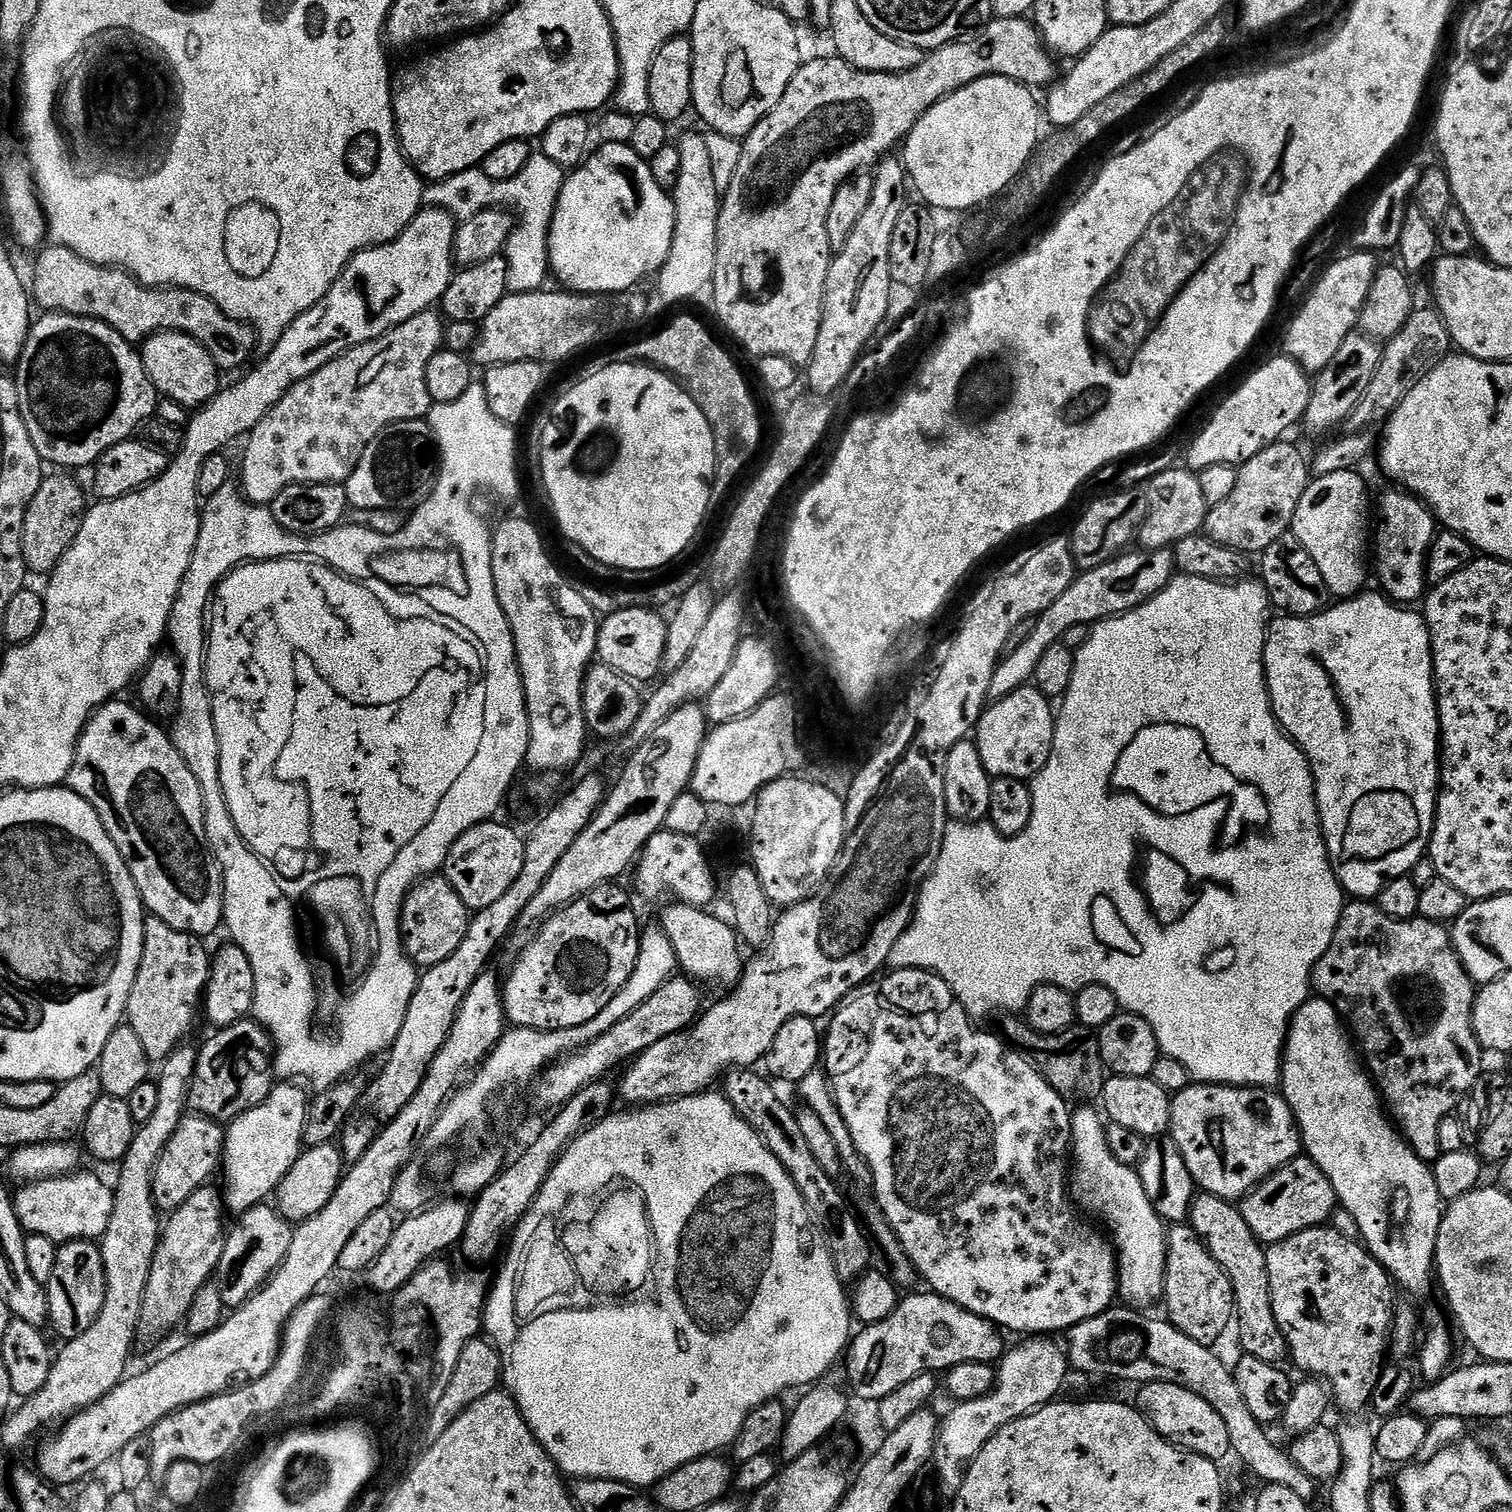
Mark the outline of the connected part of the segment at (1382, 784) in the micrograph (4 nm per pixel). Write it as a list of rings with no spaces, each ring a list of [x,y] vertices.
[[[1365,590],[1359,596],[1341,599],[1336,605],[1333,603],[1312,616],[1277,615],[1277,620],[1275,617],[1269,623],[1268,640],[1264,643],[1264,681],[1268,683],[1272,712],[1288,737],[1304,752],[1304,757],[1312,768],[1312,782],[1316,786],[1316,809],[1320,811],[1320,827],[1336,880],[1349,897],[1367,901],[1375,898],[1382,886],[1386,886],[1386,882],[1409,875],[1413,871],[1411,868],[1420,859],[1425,859],[1428,843],[1432,841],[1432,825],[1436,823],[1436,797],[1440,788],[1440,716],[1436,713],[1432,639],[1428,633],[1428,624],[1419,611],[1409,610],[1389,600],[1379,591],[1376,592]]]

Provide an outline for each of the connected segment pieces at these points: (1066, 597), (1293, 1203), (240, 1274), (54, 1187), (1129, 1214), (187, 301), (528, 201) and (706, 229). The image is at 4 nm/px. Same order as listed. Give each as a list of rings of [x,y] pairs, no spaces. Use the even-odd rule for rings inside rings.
[[[1149,548],[1147,550],[1125,551],[1115,558],[1105,559],[1104,563],[1089,572],[1080,572],[1072,585],[1039,616],[1035,617],[1029,636],[1018,650],[1007,653],[996,665],[994,678],[990,678],[989,701],[1006,698],[1014,690],[1025,687],[1031,681],[1034,670],[1038,670],[1038,661],[1050,646],[1061,643],[1066,630],[1073,626],[1089,626],[1107,620],[1109,616],[1120,616],[1123,612],[1142,606],[1150,598],[1162,591],[1176,572],[1176,557],[1172,548]]]
[[[1312,1160],[1310,1162],[1304,1162],[1306,1164],[1306,1172],[1302,1170],[1296,1170],[1296,1174],[1288,1174],[1286,1176],[1280,1176],[1282,1169],[1278,1169],[1276,1172],[1270,1174],[1264,1181],[1256,1185],[1256,1189],[1262,1190],[1262,1194],[1266,1198],[1274,1198],[1274,1206],[1266,1202],[1264,1208],[1266,1214],[1256,1214],[1256,1239],[1261,1244],[1267,1246],[1269,1244],[1277,1244],[1282,1242],[1286,1238],[1290,1238],[1294,1234],[1298,1234],[1302,1230],[1310,1230],[1311,1228],[1318,1228],[1327,1225],[1331,1221],[1332,1216],[1338,1209],[1338,1201],[1336,1198],[1336,1191],[1334,1186],[1330,1186],[1330,1178],[1326,1178],[1326,1174],[1322,1174],[1322,1170]],[[1280,1178],[1288,1178],[1288,1180],[1294,1180],[1298,1182],[1298,1188],[1282,1188],[1278,1194],[1276,1194],[1276,1184],[1272,1180],[1280,1180]],[[1274,1212],[1274,1214],[1272,1214]],[[1276,1220],[1284,1220],[1288,1222],[1288,1228],[1286,1230],[1280,1230],[1278,1226],[1274,1226]]]
[[[272,1206],[249,1208],[237,1220],[240,1221],[233,1228],[231,1225],[230,1231],[227,1233],[224,1249],[222,1250],[222,1258],[214,1273],[214,1283],[221,1294],[221,1302],[224,1303],[225,1309],[228,1310],[243,1307],[253,1293],[256,1293],[267,1284],[269,1277],[272,1276],[286,1258],[287,1251],[290,1250],[290,1242],[294,1231],[293,1225],[285,1220],[279,1211]]]
[[[77,1170],[66,1176],[52,1176],[49,1180],[34,1180],[14,1196],[16,1213],[25,1233],[50,1238],[57,1246],[70,1240],[99,1241],[110,1222],[114,1210],[113,1189],[108,1188],[92,1172]]]
[[[1080,1106],[1072,1112],[1070,1196],[1081,1209],[1084,1207],[1097,1216],[1095,1219],[1110,1237],[1116,1250],[1119,1299],[1133,1309],[1148,1310],[1164,1295],[1166,1224],[1154,1210],[1150,1198],[1146,1198],[1139,1171],[1118,1162],[1118,1158],[1110,1154],[1106,1124],[1097,1112],[1092,1106]]]
[[[44,246],[39,249],[40,257],[36,260],[36,269],[32,272],[32,284],[30,280],[30,296],[37,305],[44,307],[45,313],[63,312],[65,316],[81,316],[87,320],[101,320],[106,326],[110,326],[126,342],[133,346],[143,345],[144,341],[158,332],[181,332],[194,342],[198,342],[214,358],[217,368],[221,373],[228,374],[235,368],[240,368],[252,356],[252,351],[257,351],[258,341],[255,332],[241,320],[230,318],[218,305],[210,302],[202,294],[198,294],[189,288],[149,288],[140,283],[136,277],[123,268],[110,268],[107,264],[95,264],[69,248],[59,246]]]
[[[532,162],[525,166],[522,174],[509,180],[490,178],[484,173],[483,167],[477,166],[445,180],[429,183],[424,189],[422,200],[427,207],[442,208],[460,222],[485,212],[487,208],[503,206],[513,213],[520,212],[520,217],[515,217],[512,233],[502,253],[508,260],[508,290],[509,293],[538,292],[545,287],[544,279],[550,276],[548,230],[552,225],[552,214],[564,181],[563,175],[536,176],[535,163]]]
[[[688,132],[676,145],[681,155],[681,173],[671,193],[675,208],[674,236],[671,238],[670,254],[657,275],[660,298],[668,304],[688,300],[711,285],[720,201],[703,135]]]

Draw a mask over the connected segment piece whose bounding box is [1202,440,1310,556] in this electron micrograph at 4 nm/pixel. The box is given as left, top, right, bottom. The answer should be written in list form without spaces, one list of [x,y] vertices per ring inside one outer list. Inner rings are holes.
[[[1279,440],[1248,459],[1237,472],[1238,481],[1233,493],[1209,509],[1202,530],[1219,545],[1254,556],[1291,529],[1298,502],[1310,483],[1310,468],[1307,459],[1304,460],[1294,445]]]

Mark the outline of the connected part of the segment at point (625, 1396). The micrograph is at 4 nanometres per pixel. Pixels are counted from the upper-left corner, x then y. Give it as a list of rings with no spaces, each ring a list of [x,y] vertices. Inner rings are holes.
[[[709,1090],[700,1092],[696,1096],[683,1096],[677,1100],[665,1100],[658,1104],[640,1106],[635,1110],[624,1110],[628,1112],[622,1113],[621,1116],[609,1114],[603,1120],[597,1121],[576,1136],[559,1154],[555,1163],[552,1164],[553,1168],[552,1173],[548,1176],[548,1184],[546,1180],[540,1185],[540,1194],[536,1197],[532,1212],[534,1216],[535,1214],[541,1216],[520,1236],[522,1243],[532,1244],[528,1248],[528,1253],[524,1256],[524,1261],[520,1264],[520,1273],[516,1276],[513,1262],[506,1261],[505,1268],[497,1276],[494,1276],[494,1283],[491,1285],[487,1300],[484,1301],[482,1324],[487,1329],[487,1339],[491,1340],[496,1349],[502,1354],[504,1361],[503,1387],[515,1398],[520,1413],[524,1416],[524,1421],[528,1423],[530,1430],[536,1435],[536,1441],[544,1447],[548,1457],[556,1463],[556,1467],[560,1469],[565,1477],[583,1478],[585,1480],[590,1478],[610,1478],[618,1482],[626,1482],[641,1490],[651,1489],[659,1484],[661,1480],[666,1479],[678,1466],[686,1466],[686,1462],[694,1462],[703,1456],[711,1456],[727,1449],[735,1442],[736,1435],[742,1430],[743,1423],[746,1422],[747,1416],[750,1415],[753,1409],[768,1401],[775,1401],[780,1396],[778,1395],[779,1392],[784,1392],[787,1388],[796,1388],[799,1384],[808,1386],[819,1381],[823,1377],[820,1375],[839,1356],[841,1359],[842,1353],[849,1347],[850,1337],[854,1332],[854,1327],[852,1328],[854,1316],[846,1303],[846,1292],[844,1296],[845,1285],[837,1281],[836,1267],[833,1266],[830,1254],[823,1243],[816,1242],[816,1244],[812,1244],[813,1229],[810,1227],[808,1207],[802,1202],[802,1194],[798,1194],[798,1186],[794,1186],[794,1182],[790,1178],[790,1174],[786,1174],[782,1162],[778,1162],[778,1158],[774,1158],[774,1154],[770,1154],[770,1150],[764,1145],[759,1134],[741,1116],[736,1114],[736,1108],[730,1103],[727,1095],[717,1092],[716,1090]],[[574,1192],[584,1192],[586,1194],[600,1192],[600,1197],[593,1202],[588,1216],[584,1216],[576,1205],[566,1205]]]

